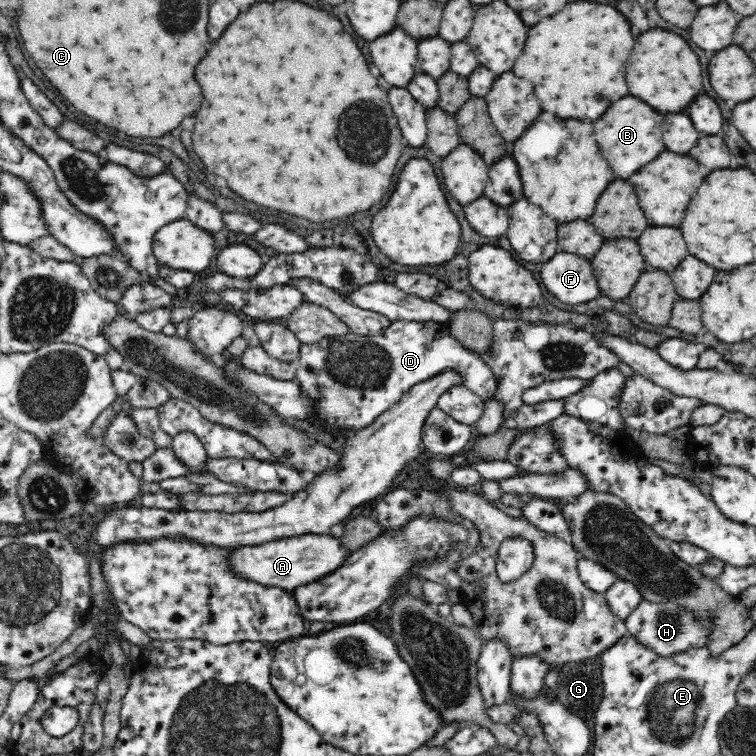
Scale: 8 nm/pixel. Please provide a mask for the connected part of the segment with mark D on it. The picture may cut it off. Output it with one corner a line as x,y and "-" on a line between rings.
392,320
388,322
388,326
384,326
384,331
378,334
356,334
350,330
343,336
324,336
312,344
302,342
296,363
295,380
313,400
319,418
335,430
347,426
352,433
374,422
380,414
395,405
412,386
444,370
457,368
462,375
463,384
482,399
495,398
496,394
496,377
492,369
480,359
480,354
460,345
446,330
446,323
433,320
428,322

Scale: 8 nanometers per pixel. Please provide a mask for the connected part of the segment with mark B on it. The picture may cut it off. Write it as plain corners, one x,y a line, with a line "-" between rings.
626,96
626,98
620,98
620,102
614,102
608,108
608,112
594,122
598,144
610,168
614,170
616,178
628,178
636,174
642,166
646,166
660,152
664,152
662,120
664,116
660,112
656,112
654,108
650,108
648,104
644,104
634,96

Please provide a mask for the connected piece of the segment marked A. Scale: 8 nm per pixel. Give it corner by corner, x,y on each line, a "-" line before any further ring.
303,534
282,537
261,545
235,547
229,556
233,572
240,577
262,584
293,592
300,586
320,582
343,566
352,554
340,538
328,534

